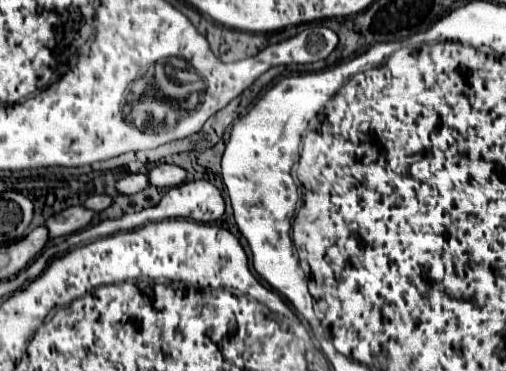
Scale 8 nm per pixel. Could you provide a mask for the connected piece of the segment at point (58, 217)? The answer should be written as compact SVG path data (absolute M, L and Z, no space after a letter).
M71 206L65 208L63 212L51 216L45 224L49 228L51 238L61 238L61 236L69 236L73 232L83 230L85 226L91 224L91 220L95 218L95 210L89 210L85 206Z

